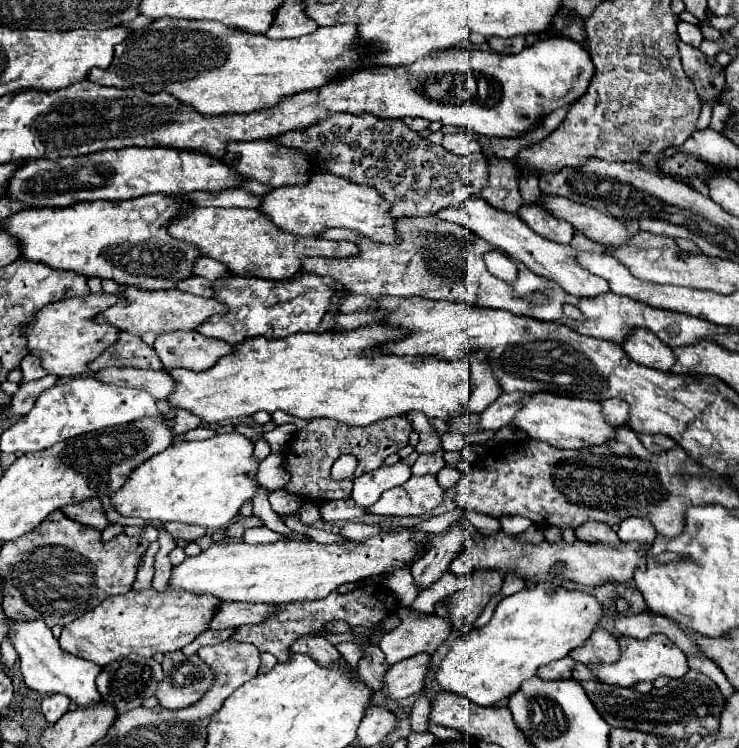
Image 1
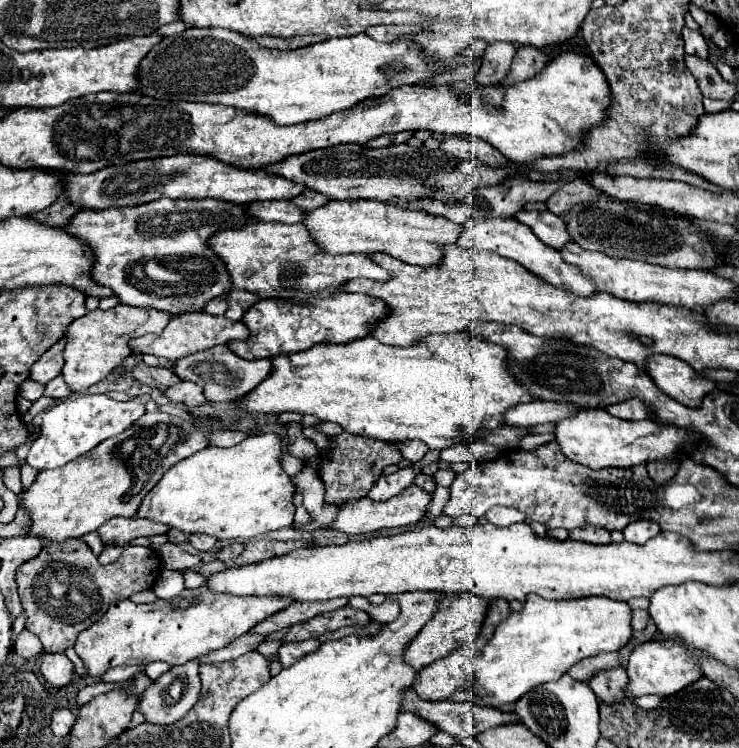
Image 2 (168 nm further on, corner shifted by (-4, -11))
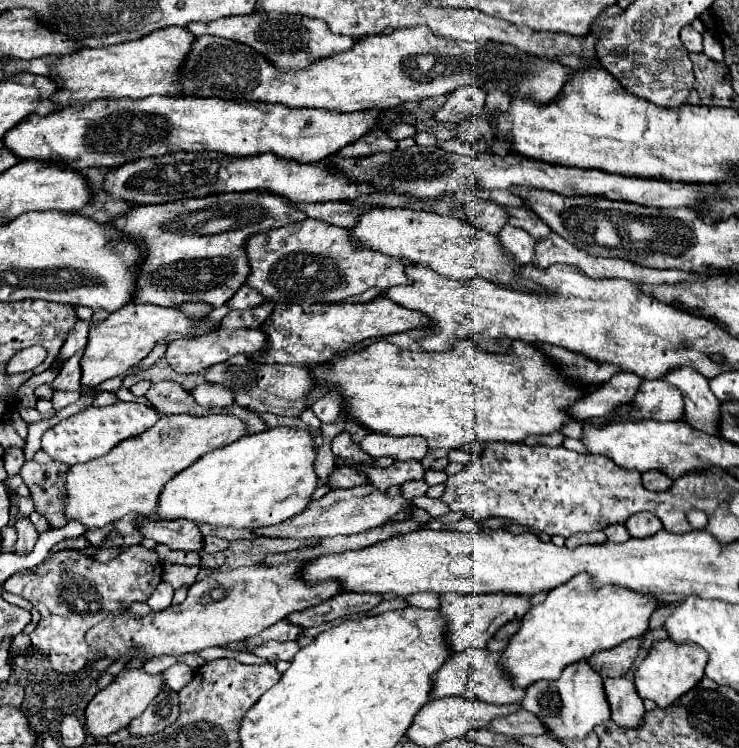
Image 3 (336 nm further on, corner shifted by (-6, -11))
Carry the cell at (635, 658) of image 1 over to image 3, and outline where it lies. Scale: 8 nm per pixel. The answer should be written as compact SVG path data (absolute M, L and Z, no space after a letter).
M672 640L654 642L652 648L648 650L648 656L642 660L642 664L634 674L636 690L640 698L650 698L660 708L666 708L668 704L672 704L676 698L680 698L684 692L688 692L702 680L706 660L708 654L696 644L676 644Z

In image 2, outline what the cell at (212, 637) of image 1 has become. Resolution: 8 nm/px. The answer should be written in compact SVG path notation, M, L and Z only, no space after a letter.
M248 632L248 634L242 634L242 636L238 636L236 640L232 640L228 646L200 656L198 660L200 660L200 662L224 662L224 660L234 660L234 658L238 658L238 656L242 656L242 654L248 654L248 652L256 650L258 644L264 642L264 640L266 640L266 636Z

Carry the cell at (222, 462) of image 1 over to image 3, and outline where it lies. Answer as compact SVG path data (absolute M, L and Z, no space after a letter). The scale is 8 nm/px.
M270 428L208 452L174 476L160 492L156 514L162 520L192 520L216 528L274 526L300 514L316 490L312 436L300 428Z

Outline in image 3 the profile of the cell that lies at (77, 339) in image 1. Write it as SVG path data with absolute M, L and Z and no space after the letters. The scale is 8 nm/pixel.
M126 304L124 308L112 312L104 322L92 324L88 332L88 344L84 350L84 356L80 360L82 368L82 384L84 386L98 386L108 378L124 374L128 368L136 366L142 358L150 354L156 342L166 338L168 334L182 334L182 336L196 336L192 332L192 326L196 320L186 318L176 308L162 308L154 304Z

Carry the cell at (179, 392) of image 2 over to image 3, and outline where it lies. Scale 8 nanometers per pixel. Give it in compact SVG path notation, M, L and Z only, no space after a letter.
M200 384L194 390L190 390L192 398L204 406L204 408L226 408L234 402L234 396L228 388L222 388L220 384Z

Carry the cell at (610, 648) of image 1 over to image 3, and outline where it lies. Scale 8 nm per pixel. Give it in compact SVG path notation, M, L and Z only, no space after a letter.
M608 678L604 680L606 698L612 710L612 720L622 728L636 728L644 716L642 698L636 692L634 682L628 678Z

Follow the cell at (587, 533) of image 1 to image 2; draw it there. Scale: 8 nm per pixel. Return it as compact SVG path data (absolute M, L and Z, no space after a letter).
M586 526L586 528L572 530L570 532L570 540L582 540L582 542L590 542L590 544L608 544L610 542L610 534L604 528Z

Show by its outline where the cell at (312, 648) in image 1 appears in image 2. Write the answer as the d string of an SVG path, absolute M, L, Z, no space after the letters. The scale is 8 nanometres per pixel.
M304 640L304 642L288 642L288 644L282 644L280 650L278 650L280 652L280 662L286 668L292 662L296 662L298 658L302 658L304 654L314 652L318 646L320 646L318 640Z

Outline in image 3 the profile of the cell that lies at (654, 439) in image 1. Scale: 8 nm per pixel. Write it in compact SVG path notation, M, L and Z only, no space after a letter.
M644 472L642 474L642 484L648 490L662 492L662 490L668 490L674 484L674 480L666 472Z

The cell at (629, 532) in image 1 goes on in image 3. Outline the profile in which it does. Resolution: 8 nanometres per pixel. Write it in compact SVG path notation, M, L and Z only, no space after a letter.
M640 512L628 518L626 530L630 532L632 538L648 538L654 536L658 530L662 530L662 524L656 516L652 516L652 512Z

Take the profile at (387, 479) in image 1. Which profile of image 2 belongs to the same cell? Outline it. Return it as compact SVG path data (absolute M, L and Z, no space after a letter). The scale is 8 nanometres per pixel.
M416 466L400 468L400 470L394 472L394 474L382 474L382 476L376 480L376 484L372 486L372 490L368 492L368 498L378 500L378 502L388 500L388 498L396 496L398 492L402 492L404 488L408 488L408 486L414 482L416 474L420 474L420 470L416 470Z

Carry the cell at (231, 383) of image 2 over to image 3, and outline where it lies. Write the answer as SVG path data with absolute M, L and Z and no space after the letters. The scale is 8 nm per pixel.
M240 354L224 364L212 364L208 372L204 372L206 382L222 384L230 388L234 394L234 402L242 408L256 410L256 412L272 412L282 416L298 416L306 408L306 394L312 390L312 380L308 368L298 368L290 364L258 364L252 362L248 356Z

